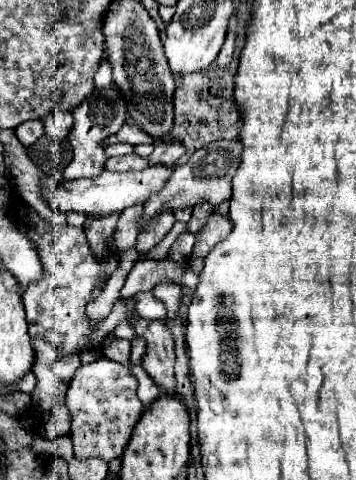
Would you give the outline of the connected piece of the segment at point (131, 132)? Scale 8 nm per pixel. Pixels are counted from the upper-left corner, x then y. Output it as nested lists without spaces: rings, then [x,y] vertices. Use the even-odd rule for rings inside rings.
[[[124,123],[124,127],[112,135],[112,139],[108,139],[108,145],[112,143],[130,143],[130,145],[140,145],[140,143],[148,143],[148,145],[154,145],[156,139],[144,131],[140,131],[138,127],[132,127],[128,123]]]

